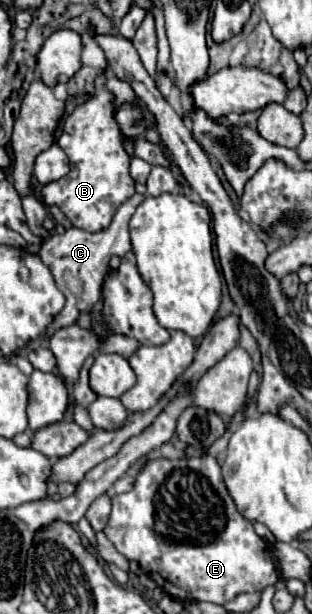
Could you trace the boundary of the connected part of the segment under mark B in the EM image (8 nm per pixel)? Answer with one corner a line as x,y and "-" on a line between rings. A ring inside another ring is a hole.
104,74
96,78
94,92
86,102
76,106
62,126
58,146
70,158
70,172
60,180
42,186
38,194
46,206
56,204
76,228
88,232
108,228
118,206
134,194
134,180
128,172
130,156
122,146
122,136
114,120
116,108
112,106
112,96
104,88
104,82

